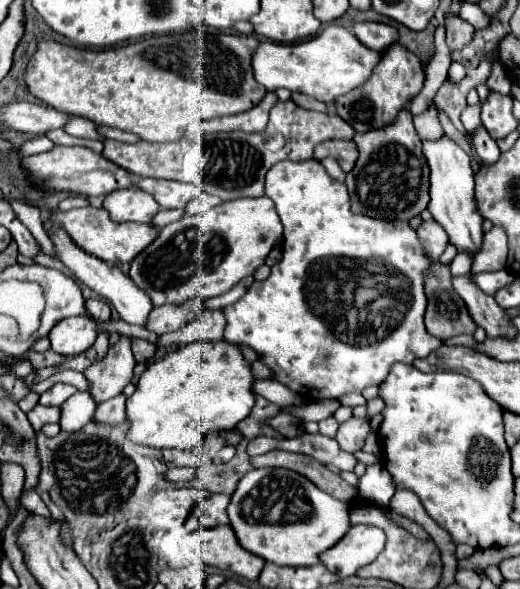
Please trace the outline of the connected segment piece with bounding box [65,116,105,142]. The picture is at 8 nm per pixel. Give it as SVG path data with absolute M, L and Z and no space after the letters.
M71 116L71 122L65 126L65 132L77 138L87 138L87 140L105 140L105 136L97 130L97 126L87 120L87 118L79 118L79 116Z

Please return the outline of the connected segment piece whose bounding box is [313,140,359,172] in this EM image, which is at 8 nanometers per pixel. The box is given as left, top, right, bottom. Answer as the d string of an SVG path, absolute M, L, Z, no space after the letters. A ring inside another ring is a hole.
M353 140L351 142L323 142L323 144L319 144L315 148L313 158L315 160L323 160L327 156L333 156L341 164L341 168L345 172L349 172L357 162L359 152L357 152L357 146L355 146Z

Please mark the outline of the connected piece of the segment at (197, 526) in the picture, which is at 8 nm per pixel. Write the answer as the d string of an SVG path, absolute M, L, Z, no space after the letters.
M209 494L205 500L197 502L193 512L189 514L185 528L187 530L201 530L201 528L213 528L219 524L229 524L227 518L227 504L229 496L227 494Z

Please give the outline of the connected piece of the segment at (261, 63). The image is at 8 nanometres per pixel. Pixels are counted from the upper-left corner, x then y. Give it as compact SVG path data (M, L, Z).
M327 24L319 36L307 42L299 44L261 42L259 50L255 50L253 54L253 70L257 82L263 84L267 90L287 88L291 92L301 92L327 104L363 86L367 78L371 78L373 68L379 64L381 58L383 58L381 52L367 48L347 28Z

